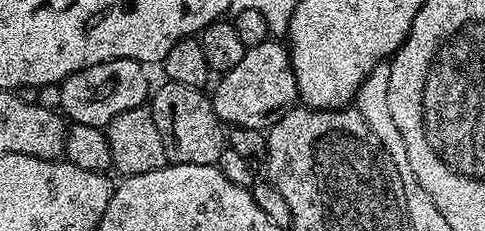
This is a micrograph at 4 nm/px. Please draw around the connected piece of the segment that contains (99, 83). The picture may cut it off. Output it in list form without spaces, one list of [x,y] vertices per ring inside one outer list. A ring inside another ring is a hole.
[[[114,58],[73,72],[60,85],[59,110],[74,124],[89,124],[106,128],[113,116],[144,105],[149,98],[144,63],[132,58]]]

